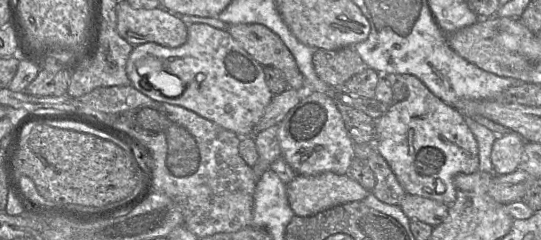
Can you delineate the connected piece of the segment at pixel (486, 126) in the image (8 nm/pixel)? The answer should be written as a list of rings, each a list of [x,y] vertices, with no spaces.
[[[476,115],[473,118],[466,118],[466,123],[475,136],[478,144],[478,171],[494,174],[491,161],[493,143],[496,140],[496,136],[508,133],[510,130],[481,115]]]

